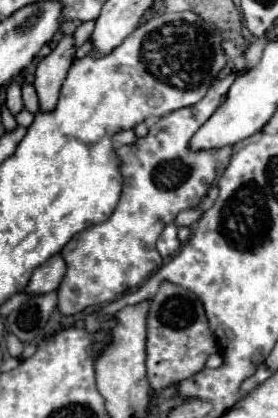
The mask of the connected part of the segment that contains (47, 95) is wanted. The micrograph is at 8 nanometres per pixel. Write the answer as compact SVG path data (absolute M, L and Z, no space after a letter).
M65 34L57 42L57 46L51 50L51 54L37 64L33 84L35 84L37 94L39 94L39 108L41 110L55 108L61 84L63 84L63 80L73 64L75 52L77 52L77 48L75 48L73 34Z

